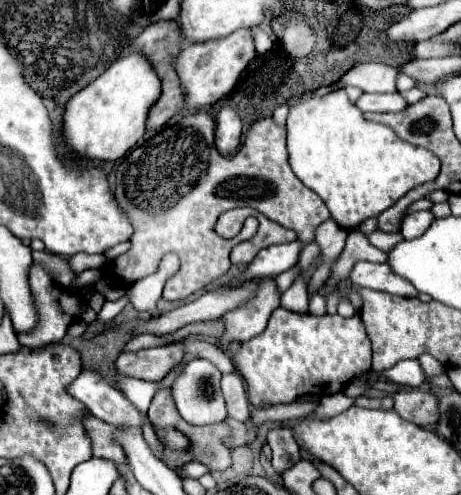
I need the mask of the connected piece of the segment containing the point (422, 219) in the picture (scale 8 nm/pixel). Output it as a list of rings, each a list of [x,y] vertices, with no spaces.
[[[430,210],[408,214],[408,216],[404,218],[404,222],[402,222],[400,232],[402,232],[402,236],[404,236],[406,240],[418,238],[418,236],[422,236],[422,234],[428,230],[428,226],[432,224],[432,220],[434,220],[434,216],[430,214]]]

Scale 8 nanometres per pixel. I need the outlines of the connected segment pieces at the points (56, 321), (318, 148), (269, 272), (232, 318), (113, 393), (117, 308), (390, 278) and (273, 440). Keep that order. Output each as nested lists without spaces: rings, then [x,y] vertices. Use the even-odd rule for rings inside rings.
[[[32,268],[32,272],[30,272],[30,290],[32,290],[32,296],[34,296],[38,324],[36,324],[36,330],[32,330],[32,334],[28,334],[28,336],[20,336],[18,334],[18,342],[22,346],[28,346],[28,348],[36,348],[38,350],[42,346],[60,342],[64,338],[68,326],[80,320],[80,312],[78,312],[80,300],[78,300],[76,294],[72,294],[70,290],[62,288],[52,278],[48,278],[48,274],[44,270],[40,270],[40,268]]]
[[[344,90],[292,104],[286,128],[292,170],[324,200],[344,230],[354,230],[366,218],[378,216],[406,192],[434,180],[440,172],[436,154],[404,142],[390,126],[364,120]]]
[[[294,240],[288,244],[276,244],[276,246],[268,246],[264,250],[260,250],[260,254],[254,258],[254,262],[250,262],[248,270],[242,272],[238,278],[232,280],[234,282],[242,282],[242,280],[250,280],[250,278],[268,278],[268,276],[278,276],[280,272],[292,268],[298,262],[302,250],[302,242]]]
[[[264,280],[258,294],[248,300],[242,308],[224,314],[226,334],[220,338],[220,344],[230,344],[232,340],[246,342],[252,336],[260,334],[266,328],[270,314],[280,306],[280,294],[274,280]]]
[[[84,368],[80,376],[68,386],[68,392],[86,404],[86,408],[100,420],[114,426],[136,426],[150,424],[150,418],[140,412],[126,396],[100,372]]]
[[[126,286],[126,294],[124,294],[122,298],[118,298],[118,300],[114,300],[114,302],[106,302],[106,304],[102,306],[102,310],[98,312],[98,316],[96,316],[96,322],[106,324],[106,322],[110,322],[116,314],[120,314],[120,312],[122,312],[122,308],[130,302],[128,290],[130,290],[130,286]]]
[[[358,262],[350,276],[352,284],[358,284],[362,288],[370,290],[382,290],[396,296],[414,298],[418,296],[418,290],[404,278],[392,274],[388,264],[372,264],[372,262]]]
[[[272,428],[268,432],[268,444],[272,448],[272,466],[276,472],[284,472],[300,460],[300,448],[290,428]]]

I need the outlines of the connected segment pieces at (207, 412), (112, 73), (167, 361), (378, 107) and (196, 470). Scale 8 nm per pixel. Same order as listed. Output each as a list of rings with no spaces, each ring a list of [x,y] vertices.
[[[192,358],[188,364],[184,364],[182,372],[178,374],[178,378],[170,388],[176,408],[186,422],[194,426],[210,426],[226,420],[226,404],[220,390],[220,378],[222,374],[218,372],[218,368],[204,358]]]
[[[134,50],[70,98],[64,112],[64,142],[92,160],[120,160],[144,136],[148,110],[156,98],[160,98],[160,76],[148,58]]]
[[[174,342],[168,346],[124,352],[116,360],[116,366],[118,372],[124,376],[160,382],[174,366],[180,366],[182,358],[184,358],[184,346],[182,342]]]
[[[392,92],[392,94],[362,94],[356,106],[362,112],[400,112],[408,104],[398,92]]]
[[[188,462],[186,466],[184,466],[184,474],[188,476],[188,478],[200,478],[200,476],[204,476],[204,474],[208,474],[210,470],[208,470],[208,466],[204,466],[202,462]]]

